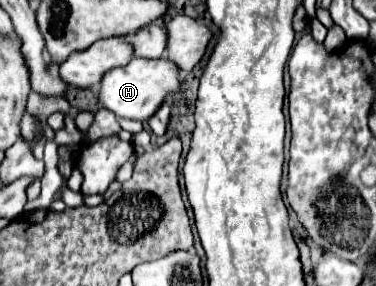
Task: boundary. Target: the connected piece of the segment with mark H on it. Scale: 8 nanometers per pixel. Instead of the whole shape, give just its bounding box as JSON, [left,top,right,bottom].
[99,59,185,121]

